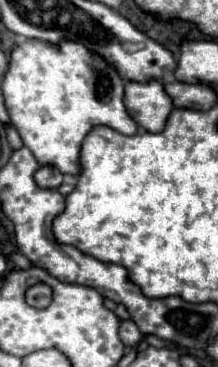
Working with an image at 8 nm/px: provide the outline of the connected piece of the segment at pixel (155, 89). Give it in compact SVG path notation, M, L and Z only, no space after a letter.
M127 81L125 97L123 97L127 113L137 121L137 125L145 131L161 131L169 113L171 113L171 97L165 93L161 81Z

